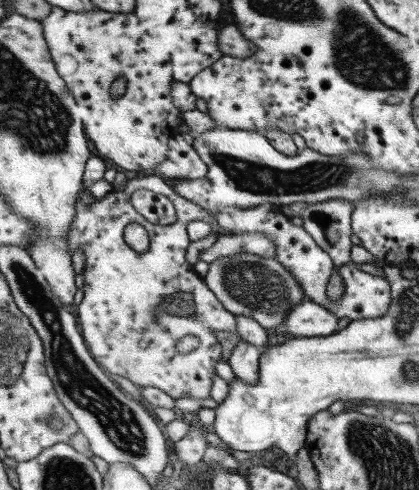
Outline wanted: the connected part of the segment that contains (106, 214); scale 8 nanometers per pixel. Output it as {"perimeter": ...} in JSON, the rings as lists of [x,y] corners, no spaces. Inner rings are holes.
{"perimeter":[[[148,175],[146,177],[138,177],[135,179],[130,179],[126,182],[125,188],[122,189],[121,192],[113,189],[107,195],[102,197],[101,199],[97,199],[90,206],[86,206],[84,202],[78,197],[78,214],[76,214],[76,220],[74,220],[74,224],[72,224],[72,230],[70,230],[70,236],[68,236],[68,242],[70,242],[70,252],[72,255],[78,248],[83,250],[85,255],[85,269],[83,271],[84,276],[84,300],[78,305],[78,316],[80,319],[80,326],[82,327],[82,333],[84,339],[86,340],[86,344],[88,344],[90,352],[96,357],[96,360],[100,361],[100,364],[104,365],[104,368],[112,374],[123,376],[129,379],[135,385],[145,386],[154,386],[156,388],[161,389],[165,393],[167,393],[173,399],[180,397],[196,397],[197,399],[212,399],[211,398],[211,390],[212,390],[212,381],[213,376],[216,374],[216,364],[218,364],[218,360],[222,358],[222,346],[216,340],[216,332],[225,331],[230,332],[232,334],[240,334],[238,333],[238,323],[237,323],[237,315],[233,312],[230,312],[221,302],[218,300],[216,293],[208,286],[207,281],[196,274],[196,270],[194,270],[194,266],[186,260],[186,254],[188,254],[188,246],[190,246],[190,236],[188,233],[188,222],[194,222],[194,220],[200,220],[208,223],[215,223],[215,219],[212,218],[212,214],[206,210],[206,208],[202,208],[202,206],[188,200],[188,198],[180,197],[180,194],[176,193],[176,189],[170,186],[170,182],[166,183],[165,178],[162,176],[156,175]],[[140,189],[148,189],[150,192],[156,192],[157,194],[162,194],[170,200],[175,205],[177,210],[179,223],[175,225],[158,225],[150,223],[145,216],[138,213],[136,207],[134,207],[134,203],[132,203],[132,194],[134,192],[138,192]],[[137,223],[149,234],[149,248],[143,254],[140,252],[136,252],[136,250],[132,250],[128,244],[126,244],[126,240],[124,240],[124,228],[128,226],[128,224]],[[186,336],[196,336],[196,338],[200,338],[200,346],[191,352],[190,354],[179,354],[176,350],[176,344],[178,344],[178,340],[180,338],[186,338]]]}

